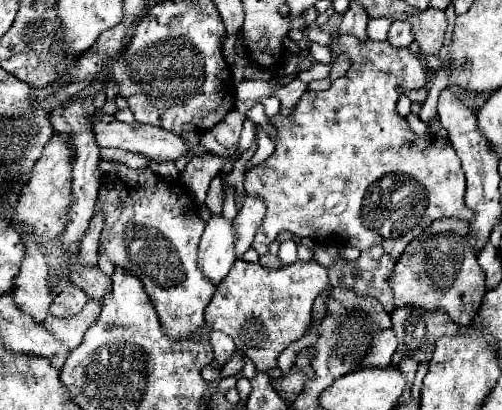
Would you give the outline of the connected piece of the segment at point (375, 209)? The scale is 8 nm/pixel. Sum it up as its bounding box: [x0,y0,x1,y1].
[245,35,475,259]

